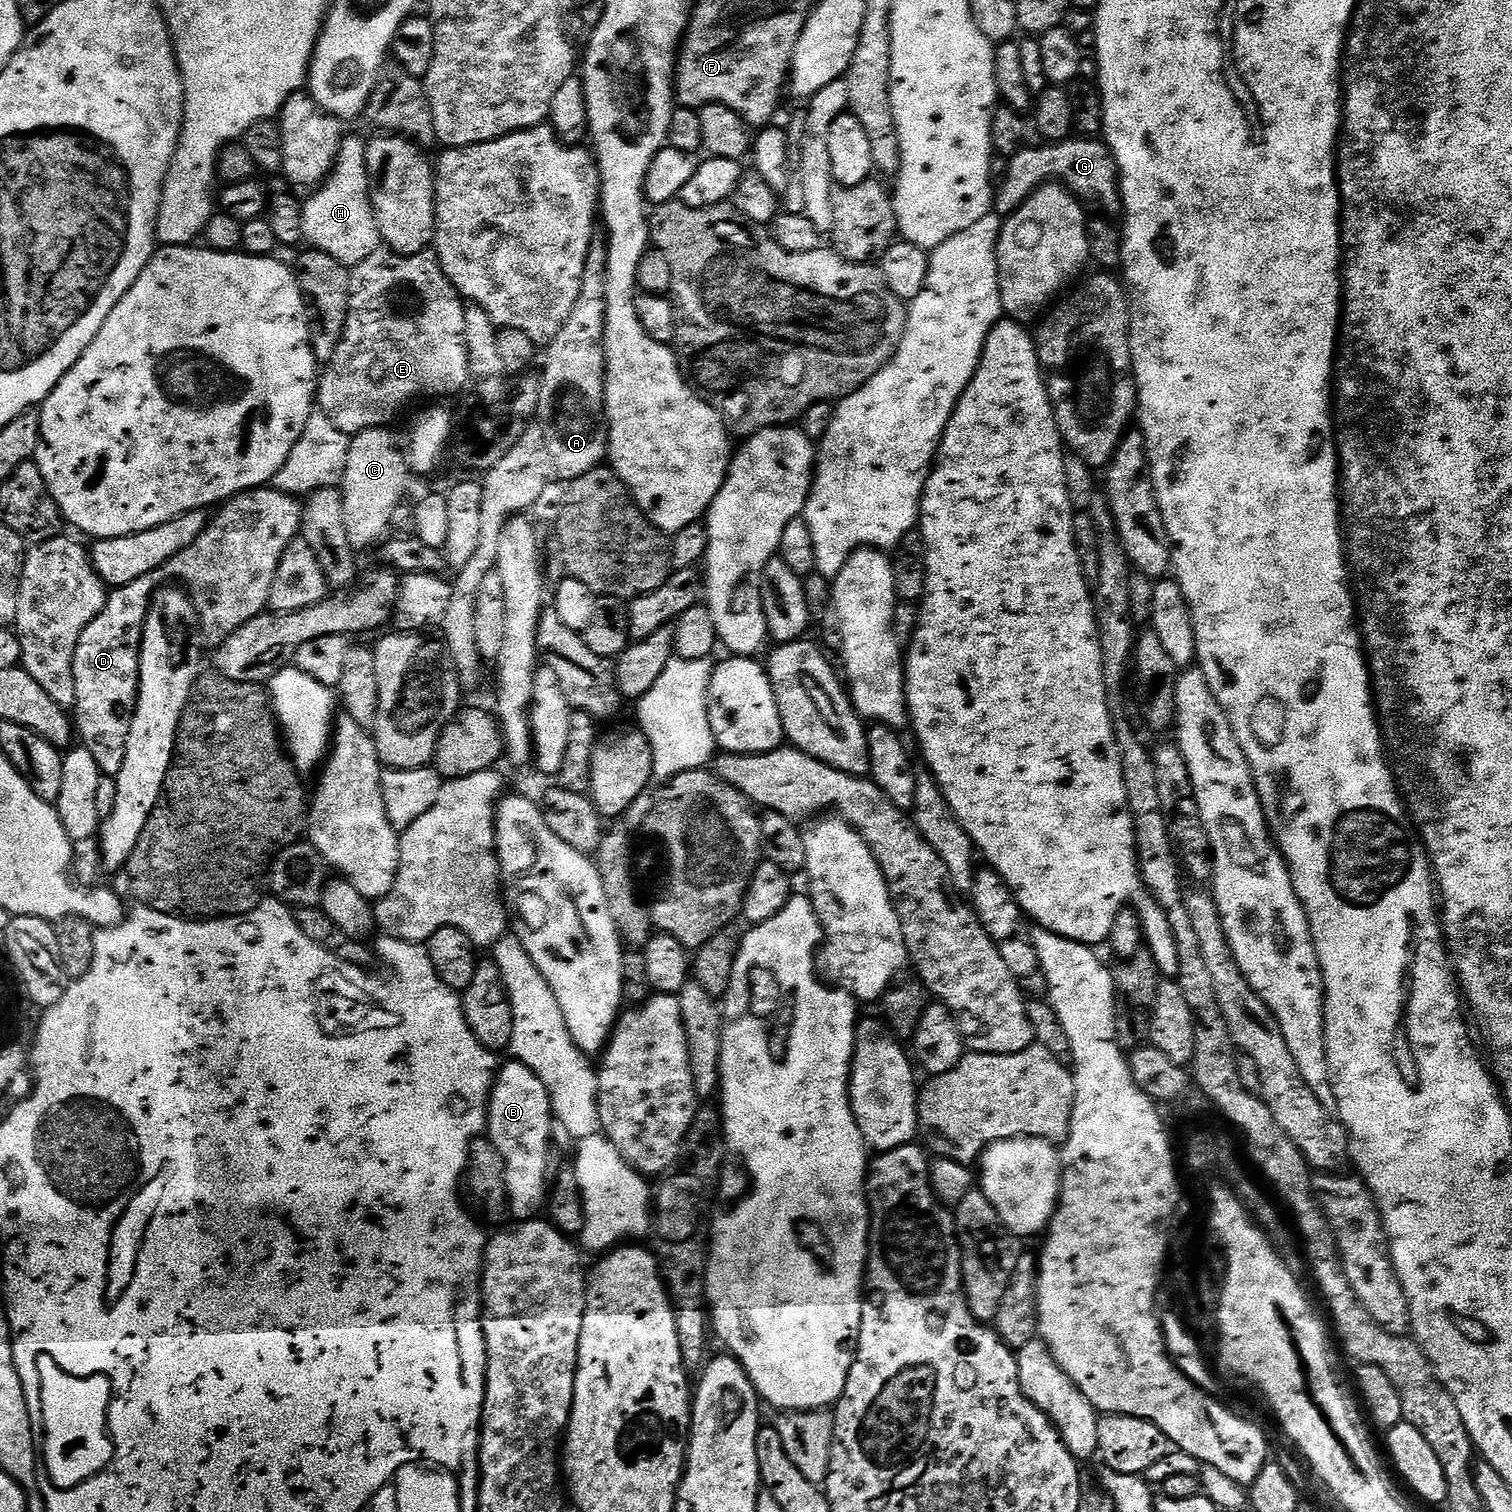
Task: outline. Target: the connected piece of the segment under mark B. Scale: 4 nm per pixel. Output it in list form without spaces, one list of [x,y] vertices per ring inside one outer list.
[[[509,1059],[508,1065],[501,1067],[496,1073],[496,1081],[492,1084],[492,1097],[488,1099],[487,1139],[491,1140],[494,1150],[502,1154],[502,1162],[506,1166],[506,1194],[508,1195],[508,1211],[513,1221],[535,1220],[545,1211],[550,1195],[550,1172],[548,1176],[548,1143],[552,1140],[554,1117],[552,1103],[548,1097],[546,1086],[542,1086],[542,1078],[530,1070],[522,1062]]]

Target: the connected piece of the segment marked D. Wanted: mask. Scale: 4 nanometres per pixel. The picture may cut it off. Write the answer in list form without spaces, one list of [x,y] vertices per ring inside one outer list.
[[[275,486],[252,488],[249,492],[240,492],[231,500],[219,505],[217,516],[209,519],[206,530],[182,550],[168,564],[158,570],[138,578],[121,588],[109,591],[108,601],[104,604],[102,614],[82,630],[82,638],[78,638],[78,646],[74,650],[74,732],[79,743],[98,762],[101,773],[115,776],[122,770],[122,758],[126,758],[126,738],[130,734],[130,722],[136,709],[136,699],[140,693],[140,639],[144,633],[144,623],[148,607],[152,601],[152,593],[157,588],[167,585],[173,576],[175,583],[183,587],[191,598],[196,613],[200,616],[200,631],[209,645],[215,646],[226,642],[238,626],[250,622],[250,618],[259,616],[268,608],[270,586],[274,586],[274,578],[283,555],[302,532],[304,523],[304,504],[297,497],[279,492]]]

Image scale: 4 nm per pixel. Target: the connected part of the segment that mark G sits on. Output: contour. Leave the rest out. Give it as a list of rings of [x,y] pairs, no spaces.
[[[1069,138],[1041,143],[1041,148],[1025,146],[1007,161],[1004,181],[999,181],[994,192],[994,212],[1001,218],[1012,215],[1036,193],[1037,188],[1049,182],[1059,182],[1085,205],[1097,204],[1101,213],[1119,213],[1120,173],[1116,171],[1116,159],[1107,144],[1100,138]]]

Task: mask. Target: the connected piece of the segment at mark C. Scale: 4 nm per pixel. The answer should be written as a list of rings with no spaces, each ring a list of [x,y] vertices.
[[[387,427],[368,428],[365,432],[355,433],[348,445],[342,491],[350,544],[357,550],[385,539],[384,531],[387,533],[392,526],[394,506],[402,503],[408,488],[410,461],[395,434],[388,431]]]

